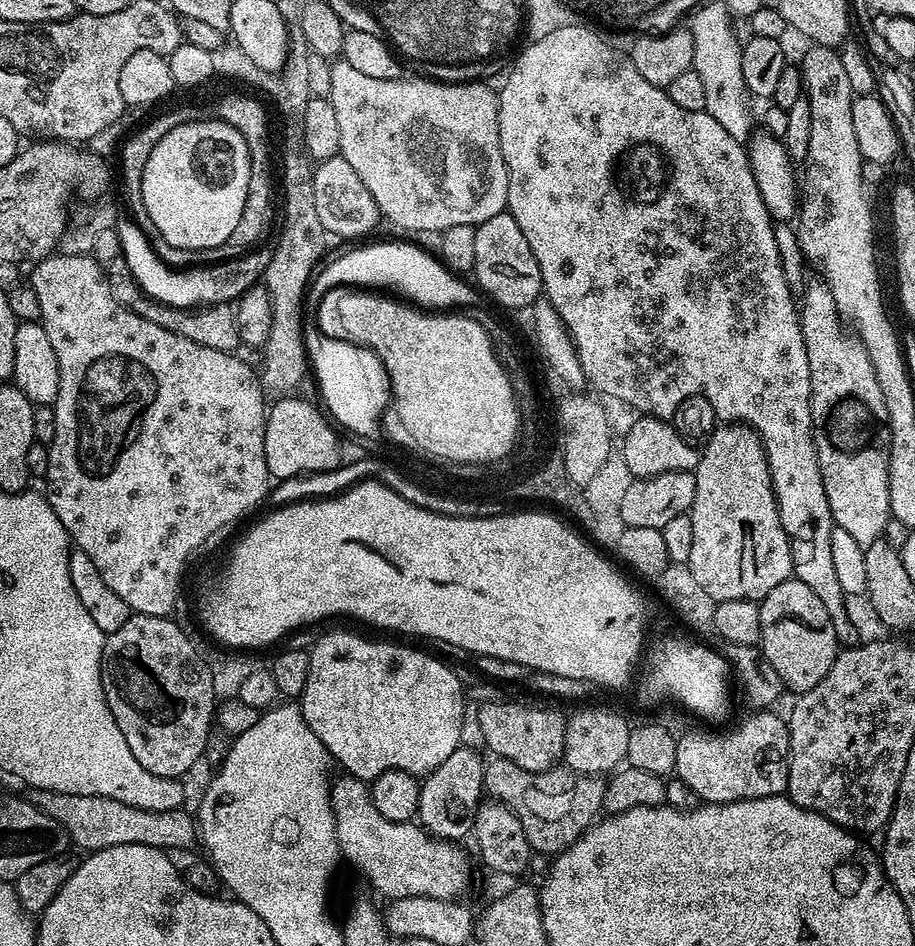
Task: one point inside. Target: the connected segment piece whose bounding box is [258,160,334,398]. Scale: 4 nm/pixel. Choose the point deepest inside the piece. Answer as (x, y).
(304, 241)

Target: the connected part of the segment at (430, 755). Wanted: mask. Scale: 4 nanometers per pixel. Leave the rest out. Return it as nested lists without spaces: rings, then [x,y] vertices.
[[[328,632],[320,641],[311,645],[308,652],[310,671],[306,673],[306,686],[298,697],[298,707],[302,718],[306,718],[306,726],[318,734],[318,742],[326,746],[329,757],[341,764],[343,771],[350,776],[357,776],[359,780],[370,782],[378,778],[386,770],[406,770],[411,776],[423,778],[433,772],[456,748],[461,747],[460,735],[464,732],[464,688],[460,680],[439,660],[428,652],[419,652],[416,648],[407,648],[404,644],[387,644],[384,640],[367,640],[364,636],[355,636],[352,632]]]

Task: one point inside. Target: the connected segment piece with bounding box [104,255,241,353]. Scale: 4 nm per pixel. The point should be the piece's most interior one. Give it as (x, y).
(215, 326)

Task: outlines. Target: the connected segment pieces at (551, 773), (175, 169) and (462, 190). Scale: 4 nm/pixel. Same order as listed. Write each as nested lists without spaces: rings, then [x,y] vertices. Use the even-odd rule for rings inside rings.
[[[492,758],[484,766],[484,791],[493,801],[500,801],[514,812],[522,822],[522,827],[529,839],[529,846],[537,853],[565,852],[579,836],[592,827],[601,815],[604,806],[605,781],[599,775],[588,775],[571,770],[567,766],[557,766],[545,772],[531,772],[522,766],[516,766],[509,760]]]
[[[189,118],[185,124],[174,126],[170,134],[163,136],[160,148],[152,152],[148,172],[144,172],[142,195],[148,204],[148,212],[152,212],[152,227],[157,236],[172,248],[182,248],[197,254],[216,250],[212,248],[223,249],[226,238],[234,234],[236,225],[235,219],[231,215],[228,217],[228,207],[236,210],[246,202],[251,173],[246,138],[242,138],[242,134],[234,130],[234,126],[215,118]]]
[[[343,58],[331,61],[332,69],[328,72],[327,95],[334,106],[334,115],[338,117],[338,138],[340,139],[339,155],[350,162],[358,178],[365,183],[367,190],[374,198],[374,202],[380,207],[380,215],[385,221],[397,224],[400,228],[409,228],[413,234],[419,234],[426,230],[446,230],[446,226],[473,226],[486,222],[486,218],[494,218],[494,214],[505,211],[508,207],[508,171],[506,162],[502,158],[500,149],[500,123],[498,122],[498,106],[500,101],[497,93],[487,88],[484,82],[445,82],[425,78],[420,74],[405,75],[398,80],[386,78],[369,78],[367,74],[361,74],[354,70],[350,62]]]

